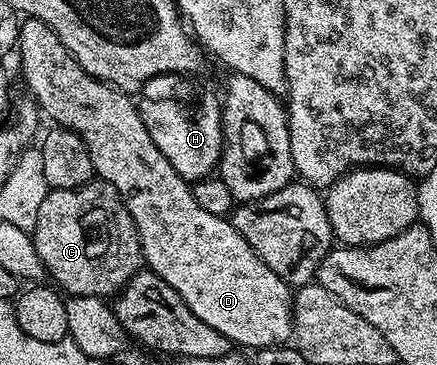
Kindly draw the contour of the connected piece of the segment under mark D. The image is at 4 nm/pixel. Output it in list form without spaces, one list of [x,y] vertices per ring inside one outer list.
[[[25,17],[20,24],[20,41],[18,43],[18,55],[20,54],[20,70],[24,73],[24,80],[28,84],[28,91],[34,99],[37,106],[45,115],[48,114],[53,118],[57,127],[65,130],[72,130],[86,144],[86,148],[90,152],[90,160],[92,161],[92,169],[103,181],[114,184],[114,188],[118,188],[118,192],[122,196],[122,200],[126,204],[126,208],[130,212],[130,216],[134,220],[134,224],[138,228],[138,236],[140,243],[144,249],[144,260],[147,269],[153,270],[162,280],[166,280],[166,284],[170,284],[170,288],[174,288],[174,292],[178,292],[178,296],[182,296],[182,300],[187,304],[194,316],[198,316],[198,320],[202,320],[204,324],[210,324],[210,328],[214,328],[214,332],[222,332],[228,338],[229,343],[240,346],[252,346],[251,348],[259,348],[261,346],[283,346],[293,337],[292,332],[292,296],[293,291],[288,283],[283,282],[277,274],[270,272],[270,268],[266,268],[266,264],[262,264],[262,260],[254,252],[254,248],[250,248],[250,244],[246,244],[246,240],[242,240],[239,232],[232,227],[231,221],[227,217],[219,218],[214,216],[214,212],[206,212],[199,206],[198,200],[194,200],[192,188],[189,183],[185,182],[182,176],[178,176],[178,172],[174,172],[174,168],[170,164],[170,160],[166,160],[166,156],[162,156],[162,152],[158,152],[158,144],[154,144],[154,140],[150,140],[150,132],[146,132],[146,124],[142,124],[142,116],[135,101],[131,102],[129,95],[123,90],[117,90],[115,86],[109,86],[101,78],[90,76],[82,68],[82,64],[78,64],[78,60],[74,60],[74,56],[66,48],[66,44],[62,44],[58,40],[56,33],[49,28],[47,24],[40,18]]]

